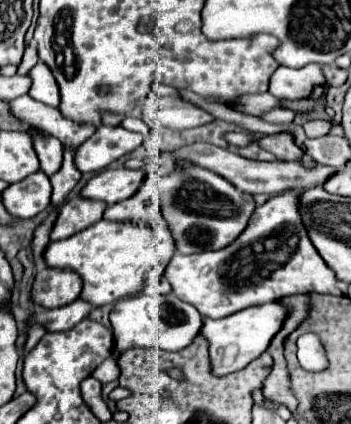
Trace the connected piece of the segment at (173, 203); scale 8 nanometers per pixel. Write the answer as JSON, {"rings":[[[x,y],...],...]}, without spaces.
{"rings":[[[180,162],[176,164],[182,172],[174,172],[170,176],[152,176],[148,174],[142,182],[142,188],[128,200],[116,202],[104,212],[104,218],[110,220],[134,220],[134,222],[152,222],[152,196],[162,198],[162,214],[174,232],[178,252],[194,254],[204,250],[220,250],[232,244],[240,232],[248,226],[248,220],[256,208],[254,196],[240,192],[222,176],[198,168],[194,164]]]}

